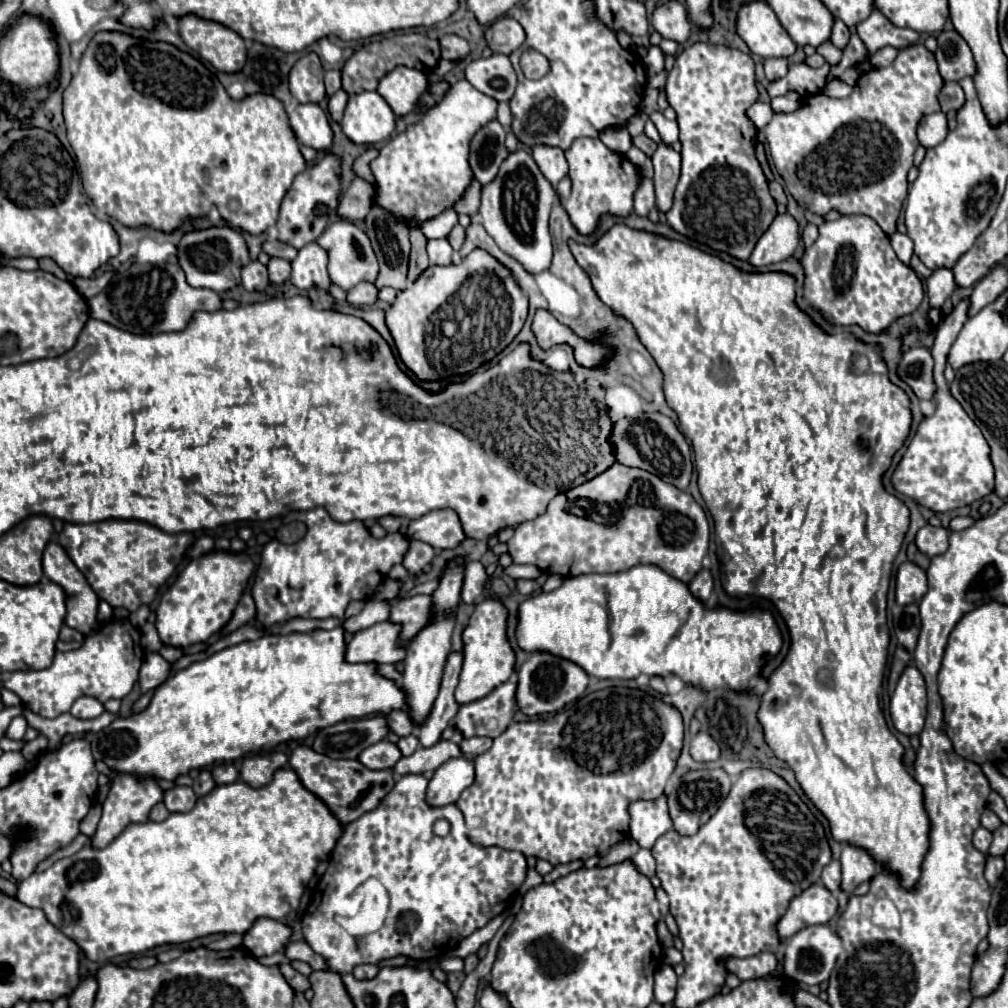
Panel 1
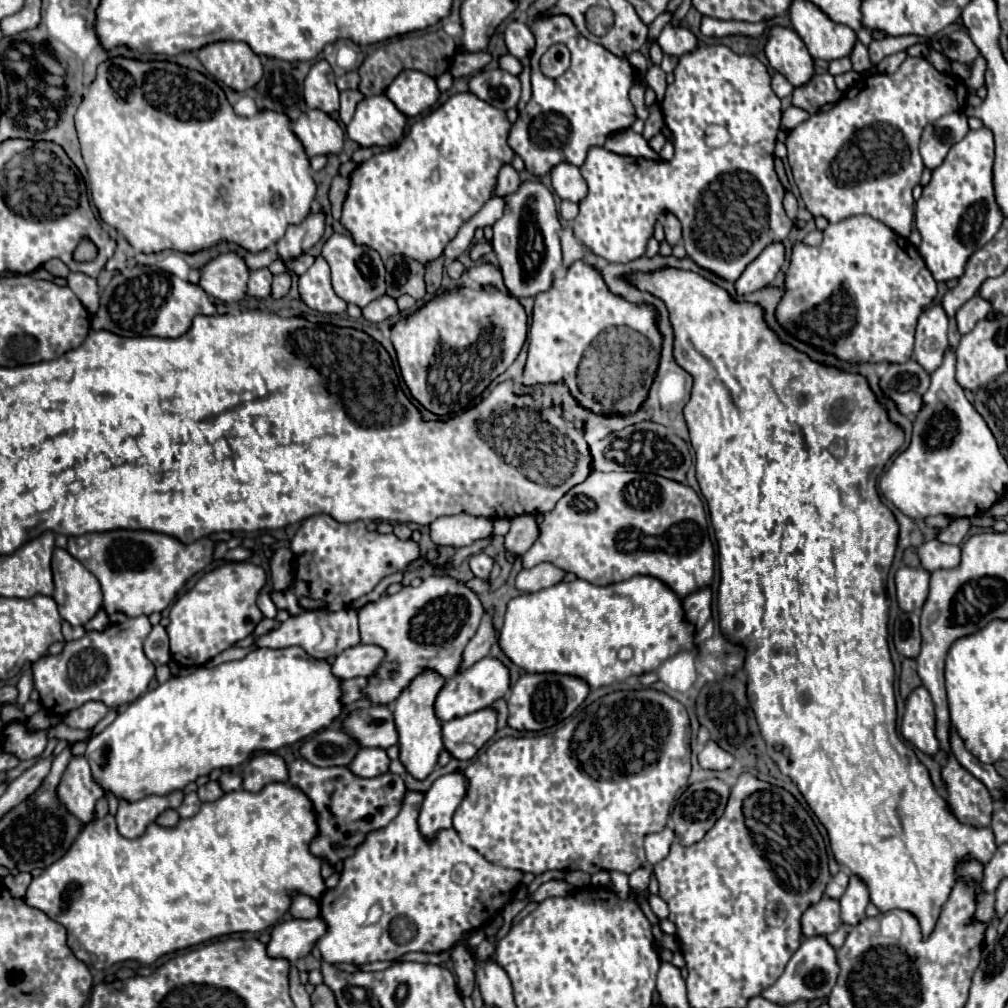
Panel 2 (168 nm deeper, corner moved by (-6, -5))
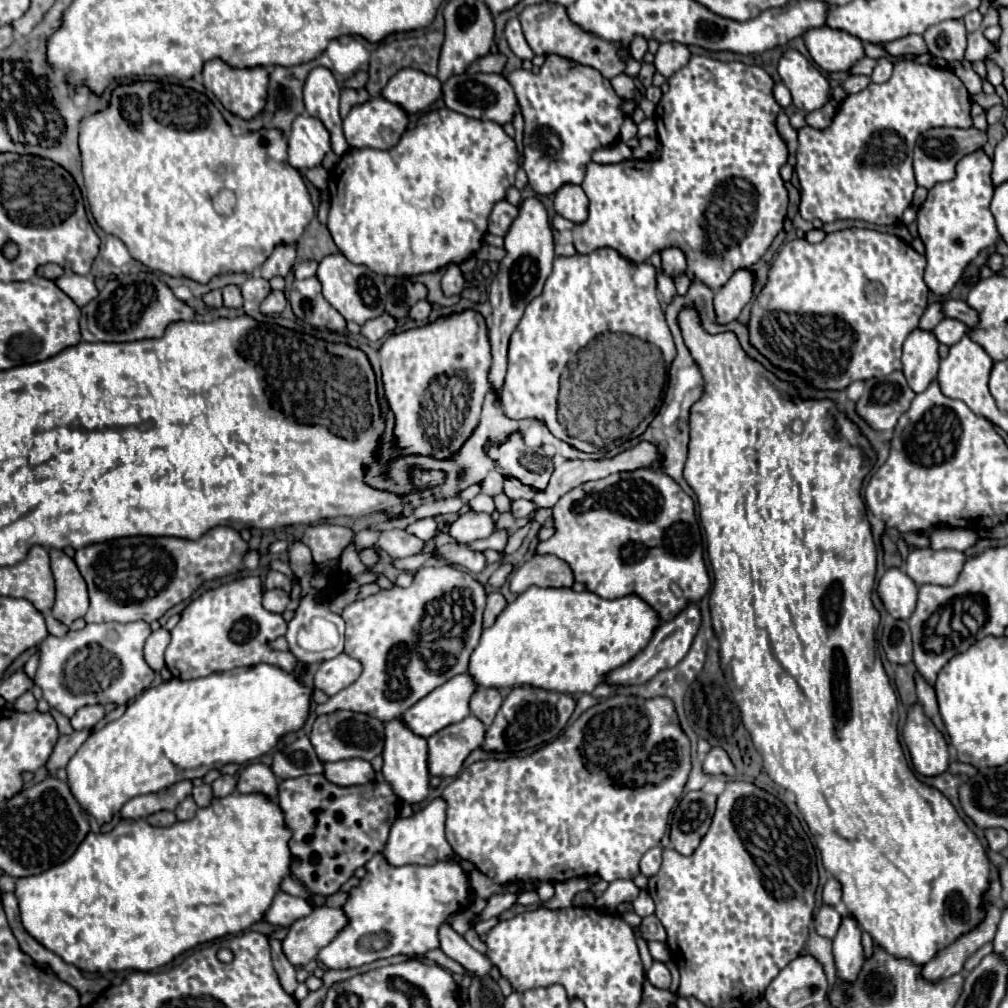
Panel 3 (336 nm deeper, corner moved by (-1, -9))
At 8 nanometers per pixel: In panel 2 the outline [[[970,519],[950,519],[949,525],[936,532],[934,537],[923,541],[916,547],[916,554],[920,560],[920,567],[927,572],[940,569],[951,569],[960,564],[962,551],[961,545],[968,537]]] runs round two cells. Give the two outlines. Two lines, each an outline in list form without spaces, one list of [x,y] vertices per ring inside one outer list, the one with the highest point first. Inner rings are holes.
[[[950,519],[949,525],[943,530],[936,532],[934,537],[940,542],[961,546],[968,537],[969,528],[971,527],[970,519]]]
[[[935,537],[931,538],[932,540],[927,538],[921,546],[916,547],[920,567],[930,573],[935,570],[957,567],[962,557],[961,546],[940,542]]]

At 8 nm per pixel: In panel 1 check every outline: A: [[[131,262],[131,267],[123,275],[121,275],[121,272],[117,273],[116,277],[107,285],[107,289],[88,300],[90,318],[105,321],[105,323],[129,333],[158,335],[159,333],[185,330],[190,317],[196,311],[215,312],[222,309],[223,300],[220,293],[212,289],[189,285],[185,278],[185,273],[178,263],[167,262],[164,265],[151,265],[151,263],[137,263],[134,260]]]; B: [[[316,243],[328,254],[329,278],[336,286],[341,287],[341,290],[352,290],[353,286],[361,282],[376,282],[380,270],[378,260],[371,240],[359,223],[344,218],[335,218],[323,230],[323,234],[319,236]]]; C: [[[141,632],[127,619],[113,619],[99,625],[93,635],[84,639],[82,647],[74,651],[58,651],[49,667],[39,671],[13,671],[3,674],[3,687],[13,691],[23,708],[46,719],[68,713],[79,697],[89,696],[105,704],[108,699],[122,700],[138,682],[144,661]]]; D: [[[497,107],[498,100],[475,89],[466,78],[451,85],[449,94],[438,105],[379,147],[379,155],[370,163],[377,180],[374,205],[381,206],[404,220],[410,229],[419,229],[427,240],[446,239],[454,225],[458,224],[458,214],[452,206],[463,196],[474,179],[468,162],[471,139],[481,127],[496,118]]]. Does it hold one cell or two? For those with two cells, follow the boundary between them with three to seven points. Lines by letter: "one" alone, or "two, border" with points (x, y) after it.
A: one
B: one
C: one
D: two, border (451, 208), (449, 207), (423, 221), (411, 219), (405, 221)

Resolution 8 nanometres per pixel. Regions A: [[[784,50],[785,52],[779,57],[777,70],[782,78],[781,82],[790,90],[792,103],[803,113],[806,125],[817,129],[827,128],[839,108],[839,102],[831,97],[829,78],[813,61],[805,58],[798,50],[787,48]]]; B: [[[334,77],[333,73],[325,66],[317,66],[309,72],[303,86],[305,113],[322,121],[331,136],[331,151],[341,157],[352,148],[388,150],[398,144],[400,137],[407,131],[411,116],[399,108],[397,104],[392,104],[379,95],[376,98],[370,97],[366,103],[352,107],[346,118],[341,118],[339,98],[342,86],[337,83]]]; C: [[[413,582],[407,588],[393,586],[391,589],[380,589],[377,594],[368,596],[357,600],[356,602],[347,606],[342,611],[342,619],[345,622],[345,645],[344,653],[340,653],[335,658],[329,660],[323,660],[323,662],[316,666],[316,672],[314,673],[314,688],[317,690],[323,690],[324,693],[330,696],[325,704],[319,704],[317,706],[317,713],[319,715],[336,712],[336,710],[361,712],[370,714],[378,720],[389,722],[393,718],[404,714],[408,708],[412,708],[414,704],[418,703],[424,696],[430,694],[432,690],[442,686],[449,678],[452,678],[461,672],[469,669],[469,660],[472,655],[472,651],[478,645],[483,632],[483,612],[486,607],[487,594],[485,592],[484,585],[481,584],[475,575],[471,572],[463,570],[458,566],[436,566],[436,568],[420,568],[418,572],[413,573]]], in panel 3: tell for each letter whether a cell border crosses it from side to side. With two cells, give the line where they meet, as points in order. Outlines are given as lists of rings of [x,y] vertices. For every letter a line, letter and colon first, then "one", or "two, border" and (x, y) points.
A: two, border (830, 96), (819, 107), (803, 113)
B: two, border (343, 118), (342, 132), (350, 148)
C: two, border (344, 653), (354, 657), (361, 663), (361, 671), (353, 682), (330, 697)

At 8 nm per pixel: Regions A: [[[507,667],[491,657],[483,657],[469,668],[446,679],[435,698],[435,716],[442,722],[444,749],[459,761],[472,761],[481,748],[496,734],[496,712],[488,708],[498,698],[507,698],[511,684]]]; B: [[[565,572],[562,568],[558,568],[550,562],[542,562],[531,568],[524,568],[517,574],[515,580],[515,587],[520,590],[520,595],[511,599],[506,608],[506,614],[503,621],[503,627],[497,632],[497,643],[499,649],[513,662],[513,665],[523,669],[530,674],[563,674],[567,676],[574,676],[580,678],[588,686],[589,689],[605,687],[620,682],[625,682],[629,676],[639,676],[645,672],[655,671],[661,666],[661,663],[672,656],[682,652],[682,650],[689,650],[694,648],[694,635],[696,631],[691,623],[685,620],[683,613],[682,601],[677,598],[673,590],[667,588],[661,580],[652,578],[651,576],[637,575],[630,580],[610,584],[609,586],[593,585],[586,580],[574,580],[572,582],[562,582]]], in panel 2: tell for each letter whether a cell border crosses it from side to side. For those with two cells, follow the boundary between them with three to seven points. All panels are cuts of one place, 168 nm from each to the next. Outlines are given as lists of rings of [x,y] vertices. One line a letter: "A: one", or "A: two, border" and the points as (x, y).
A: two, border (487, 708), (483, 707), (471, 713), (453, 717), (442, 723)
B: two, border (561, 582), (558, 581), (548, 587), (520, 593)

